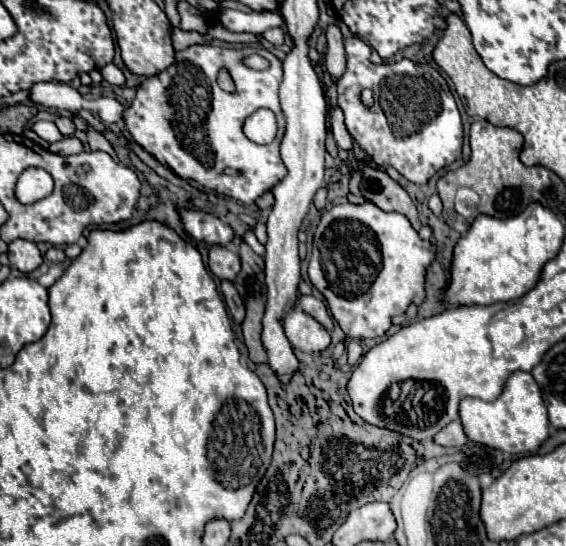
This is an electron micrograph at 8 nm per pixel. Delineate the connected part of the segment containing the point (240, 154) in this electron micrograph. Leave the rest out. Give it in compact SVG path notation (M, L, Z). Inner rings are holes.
M191 45L185 51L175 55L175 63L171 67L167 67L165 71L161 71L155 77L145 79L139 85L133 103L127 103L127 105L121 105L113 97L99 97L93 101L85 101L71 85L55 83L55 81L33 85L31 87L31 101L37 105L45 105L45 107L53 107L53 109L67 109L67 111L81 111L81 107L85 107L85 109L97 113L105 123L117 123L119 119L123 119L133 141L143 151L153 155L163 167L171 169L177 177L191 179L205 189L233 197L245 205L253 205L257 201L257 197L261 197L265 191L271 191L285 177L285 165L279 157L279 143L285 133L285 117L279 107L279 91L277 91L281 85L281 61L265 48L260 46L246 47L247 54L257 53L271 63L265 71L255 71L255 69L249 69L241 63L241 59L245 57L245 48L243 50L219 49L213 45ZM221 67L229 69L233 83L235 83L235 93L227 93L217 85L215 79L217 79L217 73ZM259 107L267 107L277 115L277 137L269 145L257 145L257 143L249 141L243 133L245 119L251 113L255 113ZM225 169L235 169L235 171L239 171L239 175L225 175Z

